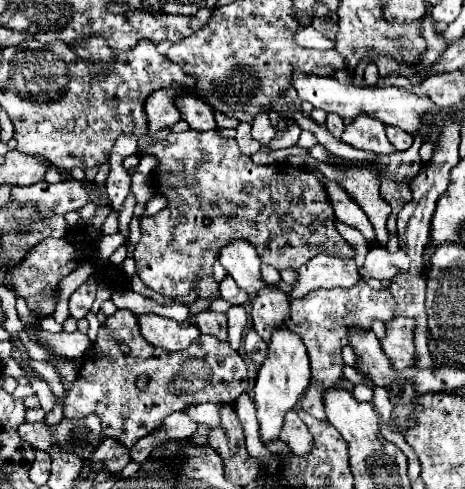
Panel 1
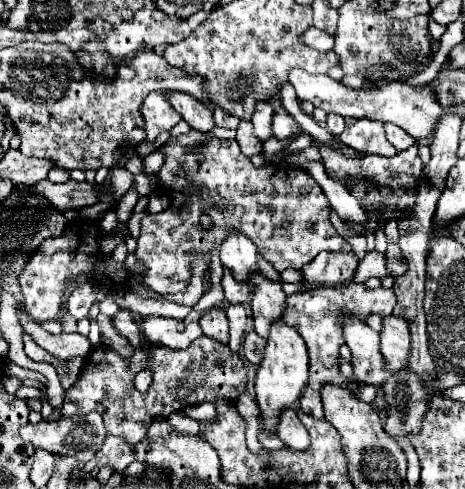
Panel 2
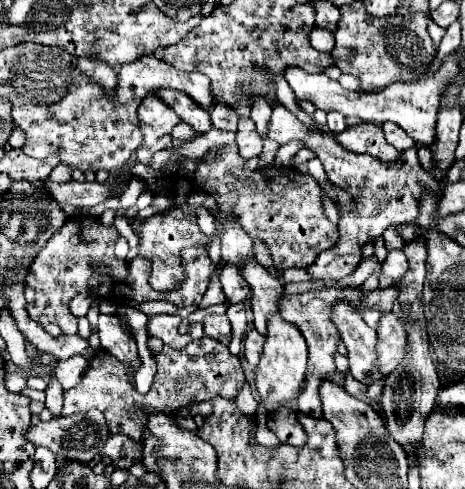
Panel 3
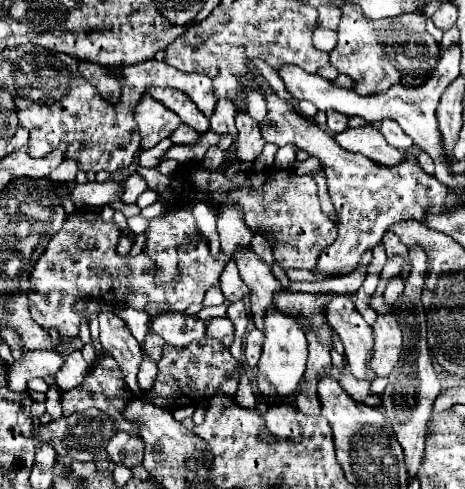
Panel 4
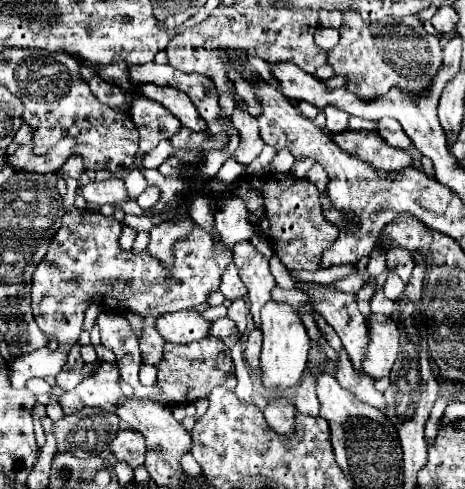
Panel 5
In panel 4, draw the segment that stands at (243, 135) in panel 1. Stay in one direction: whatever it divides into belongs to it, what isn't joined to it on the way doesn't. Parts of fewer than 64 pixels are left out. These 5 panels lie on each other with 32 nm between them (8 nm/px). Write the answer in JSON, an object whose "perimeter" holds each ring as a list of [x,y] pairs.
{"perimeter":[[[246,112],[236,114],[236,128],[238,128],[238,148],[236,148],[236,158],[240,162],[252,162],[258,158],[258,154],[264,148],[264,138],[260,136],[258,122],[250,118]]]}

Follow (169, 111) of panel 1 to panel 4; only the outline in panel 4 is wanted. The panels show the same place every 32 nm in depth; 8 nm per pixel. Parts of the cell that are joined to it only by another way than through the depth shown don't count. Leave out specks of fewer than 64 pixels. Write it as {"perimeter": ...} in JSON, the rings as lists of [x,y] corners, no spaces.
{"perimeter":[[[150,96],[140,98],[134,108],[134,120],[142,138],[142,150],[154,148],[160,140],[168,138],[180,126],[180,120],[176,120],[176,116],[172,116],[172,112],[164,108],[164,104],[156,104],[156,100],[152,100]]]}

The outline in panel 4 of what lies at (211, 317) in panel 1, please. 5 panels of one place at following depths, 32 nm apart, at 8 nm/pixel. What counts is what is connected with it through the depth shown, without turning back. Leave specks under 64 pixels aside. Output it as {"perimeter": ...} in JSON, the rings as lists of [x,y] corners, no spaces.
{"perimeter":[[[214,318],[208,320],[208,336],[218,338],[220,342],[224,342],[228,348],[234,342],[234,324],[228,318]]]}

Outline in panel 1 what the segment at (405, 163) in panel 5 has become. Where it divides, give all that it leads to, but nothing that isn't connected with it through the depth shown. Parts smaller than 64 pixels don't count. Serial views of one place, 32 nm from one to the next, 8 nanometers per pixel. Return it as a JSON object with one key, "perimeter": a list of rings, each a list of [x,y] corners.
{"perimeter":[[[358,116],[352,124],[348,124],[344,128],[344,134],[340,140],[354,148],[370,150],[376,154],[394,154],[396,152],[396,148],[388,142],[388,138],[384,134],[384,124],[380,124],[380,120],[372,120],[370,116]]]}

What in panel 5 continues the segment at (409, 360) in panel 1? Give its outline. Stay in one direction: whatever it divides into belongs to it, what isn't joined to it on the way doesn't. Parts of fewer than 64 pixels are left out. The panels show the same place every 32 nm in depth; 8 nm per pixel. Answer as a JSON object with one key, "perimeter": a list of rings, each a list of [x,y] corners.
{"perimeter":[[[372,312],[368,324],[368,348],[362,358],[362,368],[372,378],[386,378],[396,362],[400,348],[400,332],[390,316]]]}

